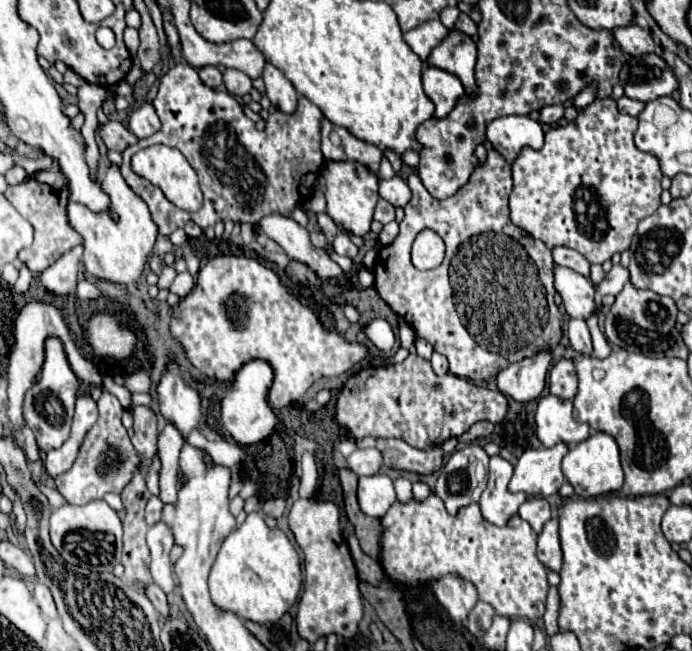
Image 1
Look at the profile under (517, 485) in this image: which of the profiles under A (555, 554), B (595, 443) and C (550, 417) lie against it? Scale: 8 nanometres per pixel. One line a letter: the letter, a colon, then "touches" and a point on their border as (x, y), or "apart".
A: apart
B: touches (561, 464)
C: touches (556, 444)

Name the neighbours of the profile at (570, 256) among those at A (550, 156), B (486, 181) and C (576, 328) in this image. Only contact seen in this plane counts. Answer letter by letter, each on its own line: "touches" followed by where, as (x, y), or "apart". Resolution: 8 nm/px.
A: touches (573, 249)
B: touches (552, 258)
C: apart

